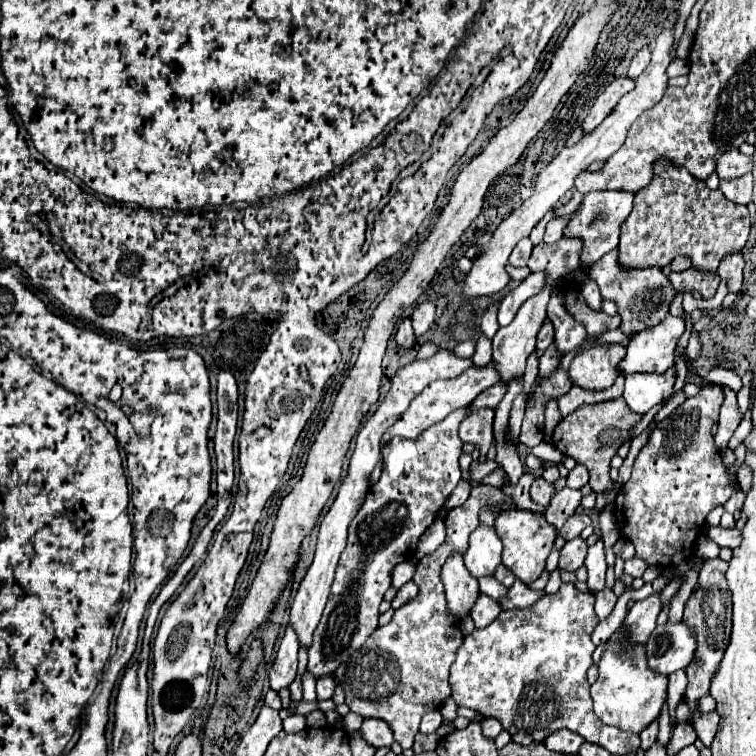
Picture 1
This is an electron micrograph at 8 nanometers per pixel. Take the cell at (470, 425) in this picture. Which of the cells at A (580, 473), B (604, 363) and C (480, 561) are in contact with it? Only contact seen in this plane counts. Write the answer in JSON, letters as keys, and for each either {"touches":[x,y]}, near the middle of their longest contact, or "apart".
{"A":"apart","B":"apart","C":"apart"}

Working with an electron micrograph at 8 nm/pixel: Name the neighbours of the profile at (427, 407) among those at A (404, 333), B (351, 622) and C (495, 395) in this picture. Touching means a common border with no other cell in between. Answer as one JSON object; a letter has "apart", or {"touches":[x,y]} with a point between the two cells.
{"A":"apart","B":{"touches":[426,428]},"C":{"touches":[483,390]}}

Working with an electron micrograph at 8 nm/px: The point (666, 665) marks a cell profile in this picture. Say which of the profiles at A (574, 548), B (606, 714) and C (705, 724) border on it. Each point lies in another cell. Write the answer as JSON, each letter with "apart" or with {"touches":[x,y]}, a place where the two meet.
{"A":"apart","B":{"touches":[649,667]},"C":"apart"}

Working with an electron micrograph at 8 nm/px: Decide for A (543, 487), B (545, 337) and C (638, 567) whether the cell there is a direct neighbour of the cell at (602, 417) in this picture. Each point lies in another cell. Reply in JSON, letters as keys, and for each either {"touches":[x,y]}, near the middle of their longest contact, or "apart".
{"A":"apart","B":"apart","C":"apart"}

